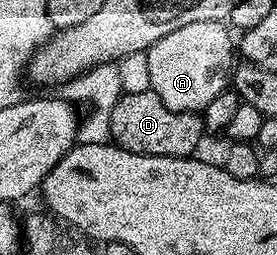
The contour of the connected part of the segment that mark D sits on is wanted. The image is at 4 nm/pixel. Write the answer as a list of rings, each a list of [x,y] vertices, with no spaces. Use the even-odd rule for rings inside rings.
[[[144,87],[141,93],[125,92],[113,109],[110,118],[112,141],[121,149],[147,157],[190,157],[197,151],[200,140],[206,137],[204,118],[200,113],[170,111],[162,99]]]

